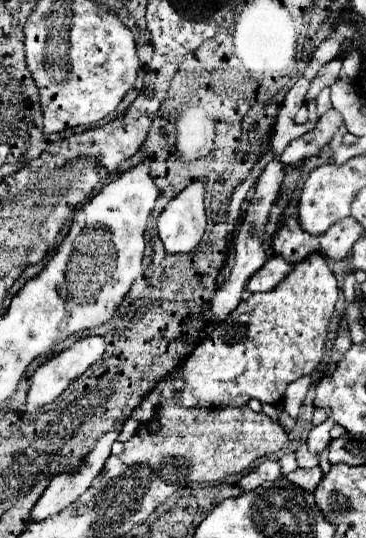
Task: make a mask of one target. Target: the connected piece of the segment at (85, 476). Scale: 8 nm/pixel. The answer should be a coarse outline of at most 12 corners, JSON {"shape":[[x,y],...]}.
{"shape":[[107,432],[75,472],[51,480],[31,512],[45,520],[73,504],[101,472],[119,432]]}

